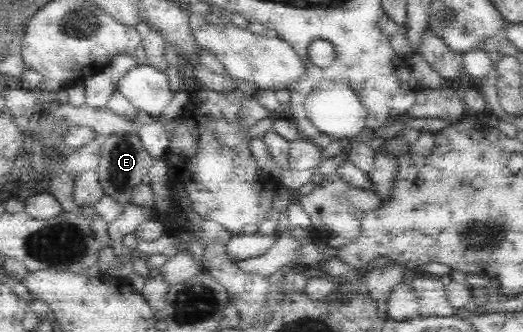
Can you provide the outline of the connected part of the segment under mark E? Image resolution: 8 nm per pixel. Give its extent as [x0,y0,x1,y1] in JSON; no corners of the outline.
[96,131,152,206]

